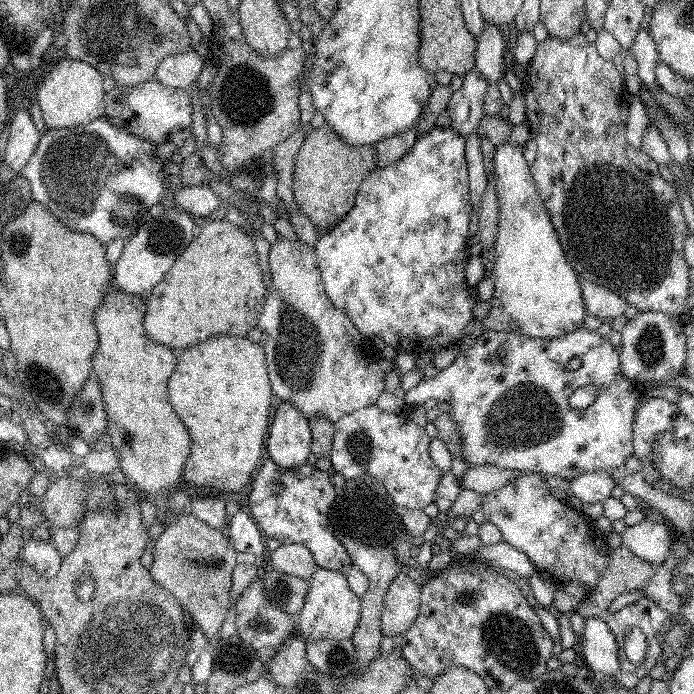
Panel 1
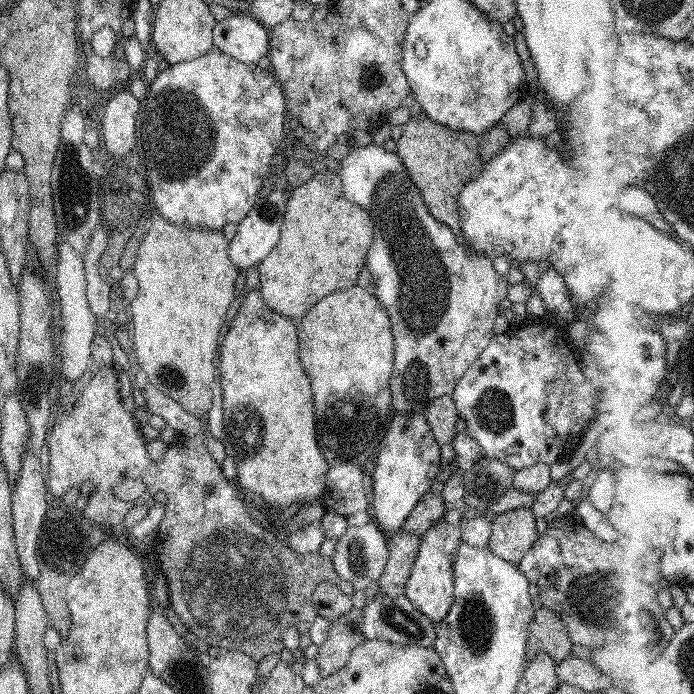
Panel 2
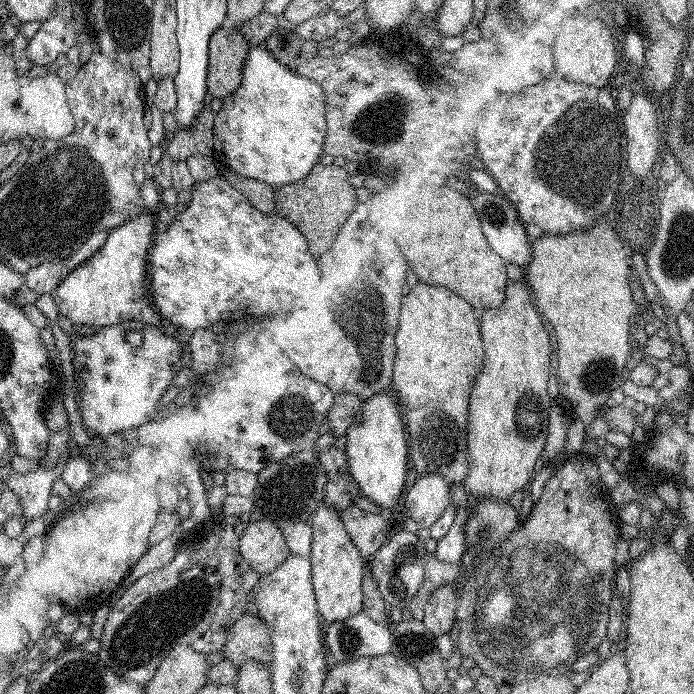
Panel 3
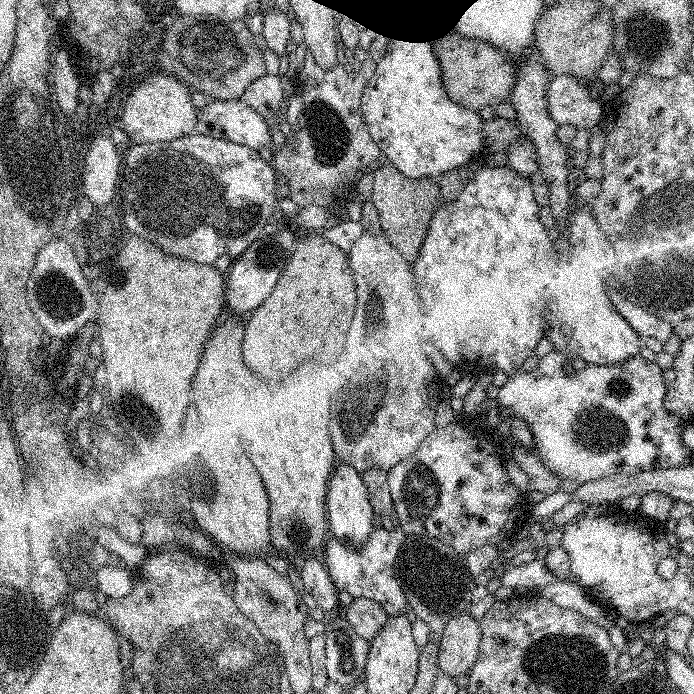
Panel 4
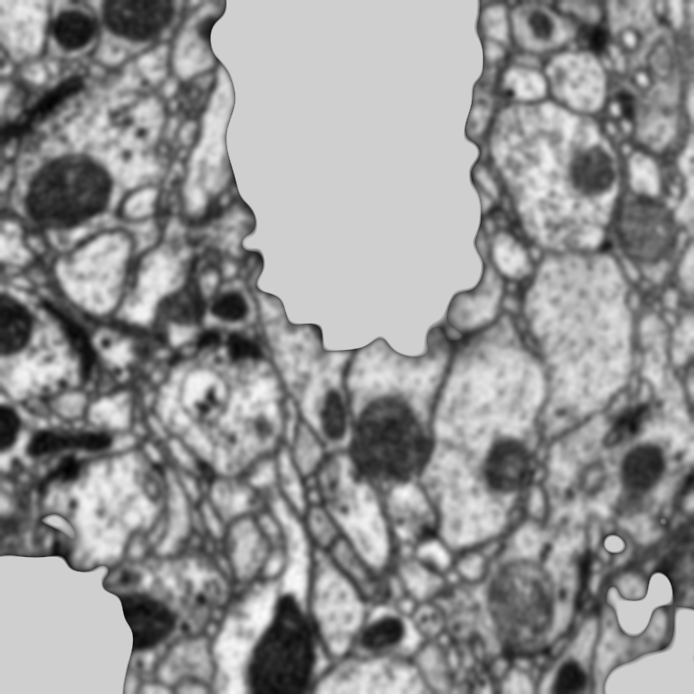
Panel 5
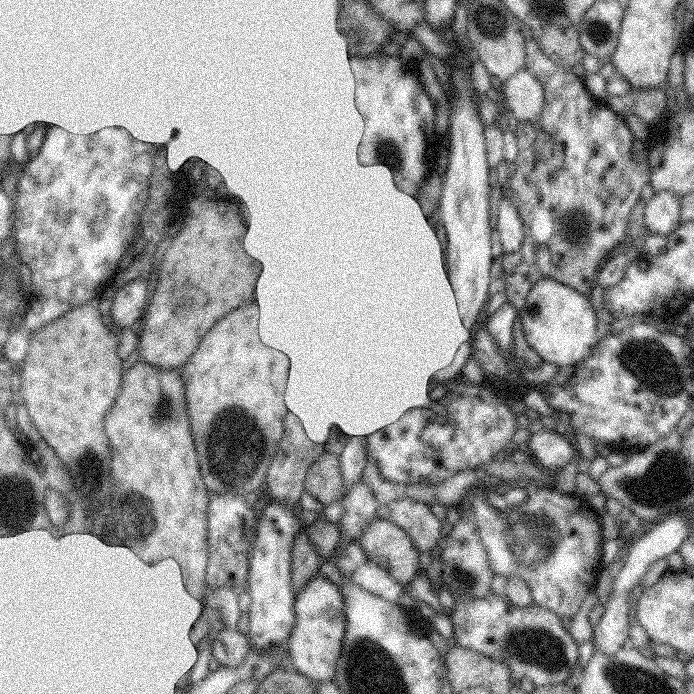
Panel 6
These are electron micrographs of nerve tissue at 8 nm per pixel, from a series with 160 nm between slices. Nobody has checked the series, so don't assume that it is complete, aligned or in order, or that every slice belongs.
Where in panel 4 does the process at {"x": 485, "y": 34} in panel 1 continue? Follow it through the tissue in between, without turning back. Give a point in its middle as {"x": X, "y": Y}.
{"x": 571, "y": 106}

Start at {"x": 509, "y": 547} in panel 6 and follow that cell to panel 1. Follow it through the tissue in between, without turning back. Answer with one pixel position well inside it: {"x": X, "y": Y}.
{"x": 556, "y": 538}

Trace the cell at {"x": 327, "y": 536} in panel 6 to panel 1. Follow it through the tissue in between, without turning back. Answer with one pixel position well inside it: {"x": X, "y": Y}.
{"x": 295, "y": 559}

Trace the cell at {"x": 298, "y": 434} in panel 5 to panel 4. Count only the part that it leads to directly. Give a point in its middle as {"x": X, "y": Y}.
{"x": 377, "y": 484}

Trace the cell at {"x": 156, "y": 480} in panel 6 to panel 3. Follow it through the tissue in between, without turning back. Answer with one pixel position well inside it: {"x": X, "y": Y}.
{"x": 509, "y": 424}

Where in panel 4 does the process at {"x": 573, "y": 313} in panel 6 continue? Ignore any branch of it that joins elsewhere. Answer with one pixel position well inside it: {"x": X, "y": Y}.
{"x": 585, "y": 325}

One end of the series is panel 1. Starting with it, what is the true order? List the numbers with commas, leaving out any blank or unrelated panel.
1, 4, 3, 2, 5, 6

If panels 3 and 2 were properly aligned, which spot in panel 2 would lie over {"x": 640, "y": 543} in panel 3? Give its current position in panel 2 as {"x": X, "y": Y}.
{"x": 135, "y": 534}

